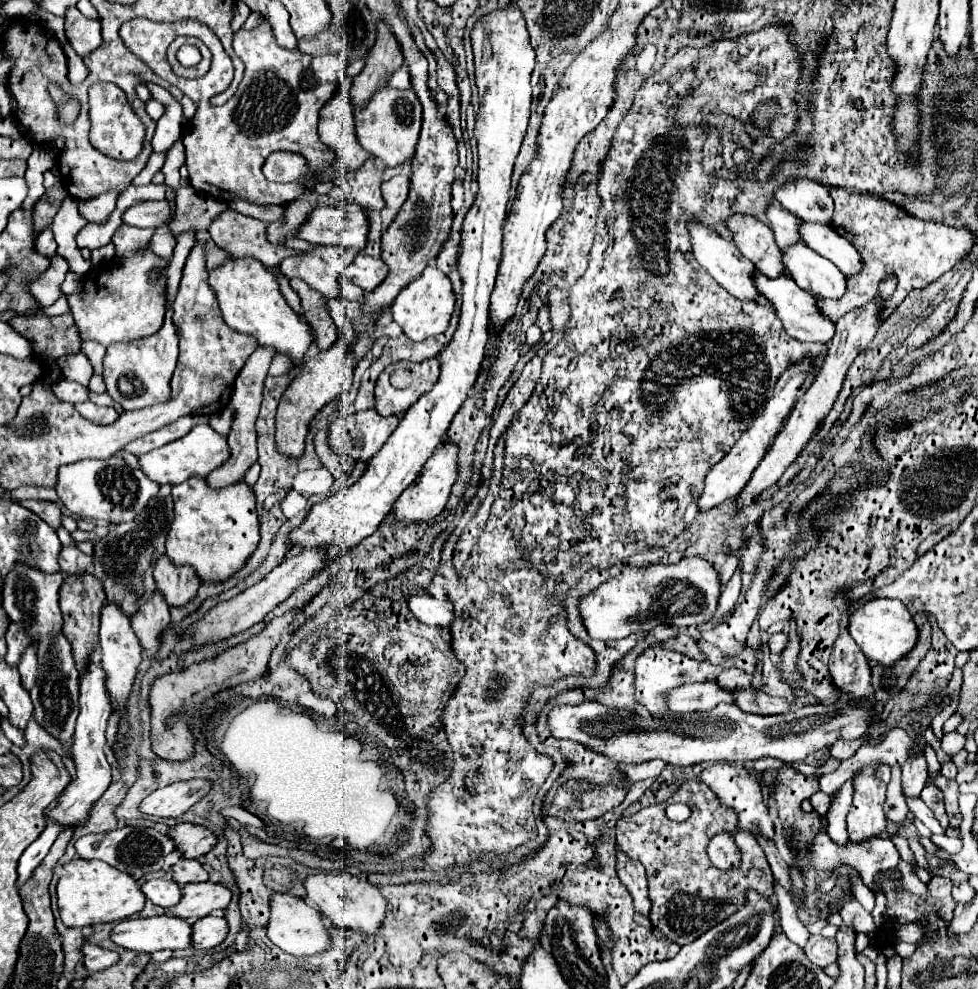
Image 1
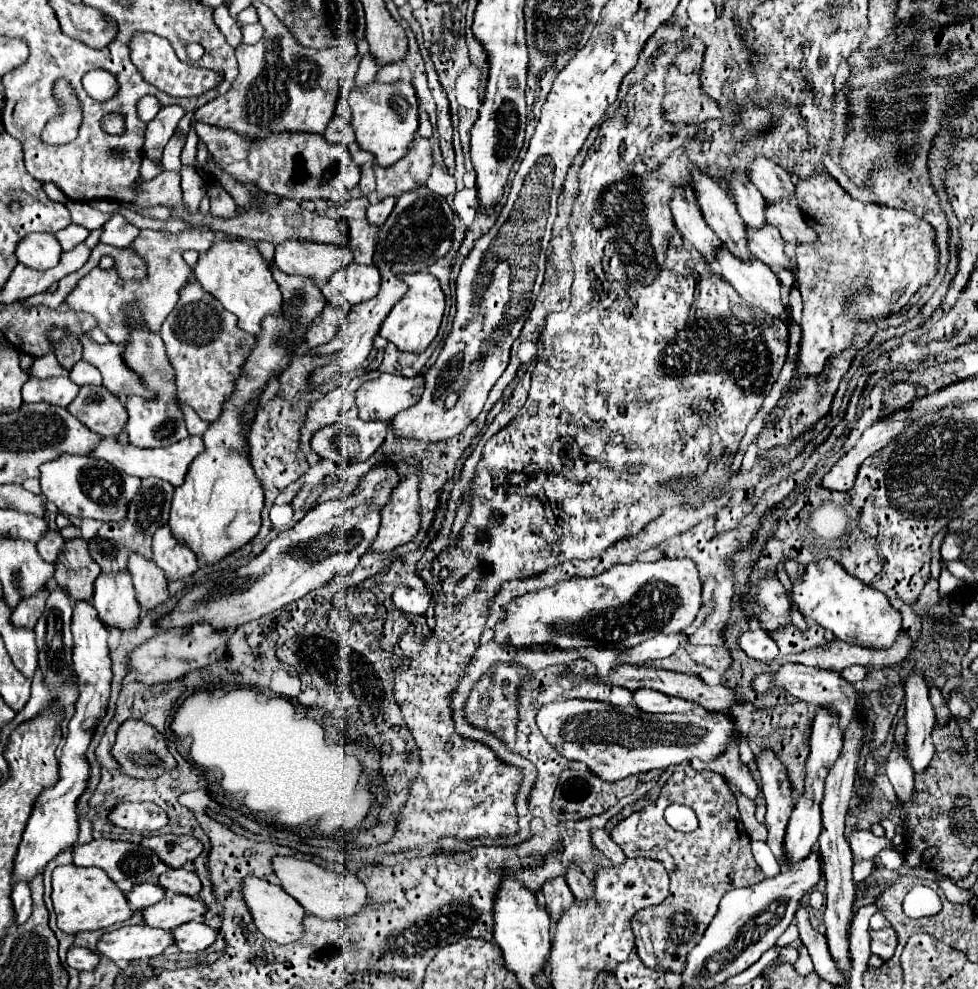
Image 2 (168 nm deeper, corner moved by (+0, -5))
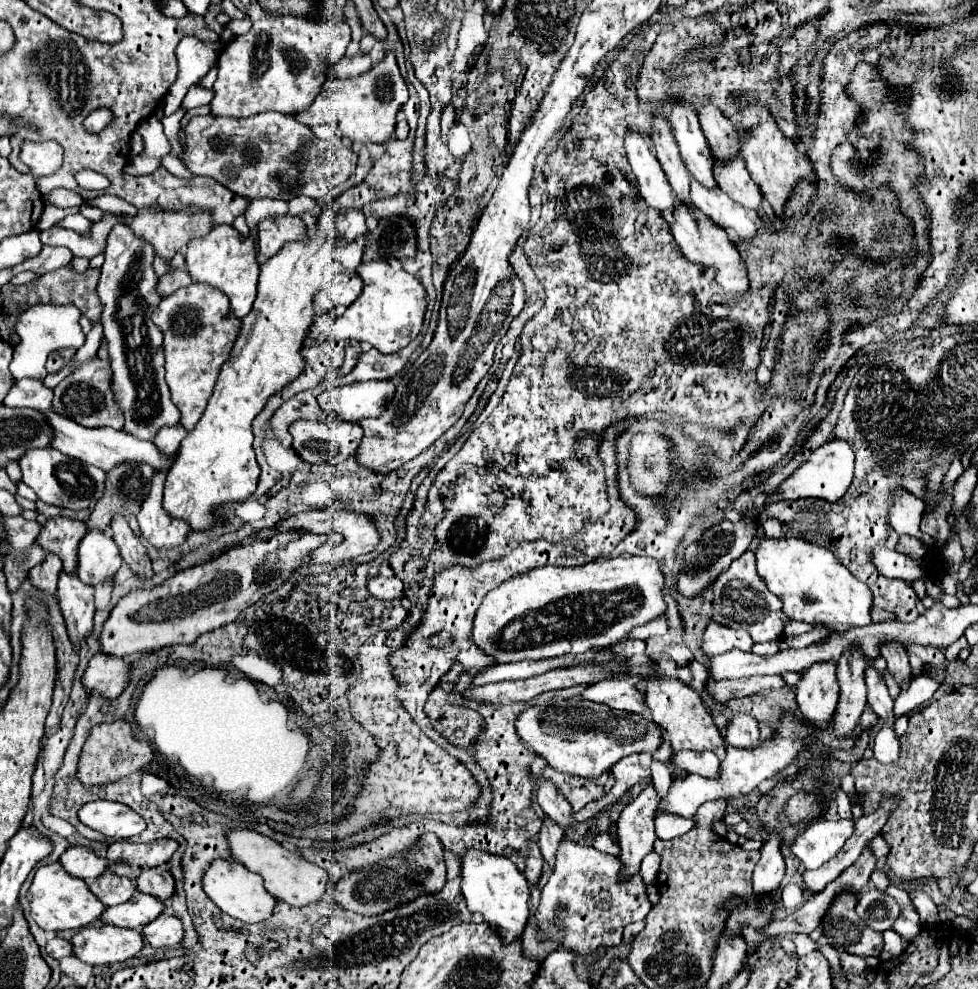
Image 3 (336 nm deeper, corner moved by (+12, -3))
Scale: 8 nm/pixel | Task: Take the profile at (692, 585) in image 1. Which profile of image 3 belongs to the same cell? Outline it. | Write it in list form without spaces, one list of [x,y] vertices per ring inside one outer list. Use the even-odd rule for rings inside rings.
[[[619,556],[605,562],[589,562],[577,568],[539,566],[515,574],[483,598],[473,620],[473,642],[497,664],[545,660],[565,654],[581,654],[589,648],[603,648],[615,644],[635,626],[659,618],[665,612],[661,590],[663,574],[657,566],[657,560],[643,556]]]

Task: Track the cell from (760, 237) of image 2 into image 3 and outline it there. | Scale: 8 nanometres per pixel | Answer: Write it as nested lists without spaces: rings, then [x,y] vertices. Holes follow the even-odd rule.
[[[695,178],[691,180],[691,202],[715,220],[735,242],[747,240],[757,232],[755,220],[743,206],[737,206],[723,190],[705,190]]]

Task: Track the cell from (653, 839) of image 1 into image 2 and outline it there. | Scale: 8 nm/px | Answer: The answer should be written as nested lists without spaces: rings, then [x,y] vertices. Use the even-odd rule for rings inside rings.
[[[689,764],[675,770],[663,786],[657,802],[621,820],[611,830],[611,838],[621,846],[627,858],[653,858],[665,866],[671,878],[669,896],[653,908],[639,910],[631,922],[637,938],[637,954],[645,966],[655,970],[681,972],[685,968],[687,952],[699,944],[705,928],[717,914],[721,898],[733,888],[753,886],[765,878],[753,860],[751,840],[741,824],[737,800],[731,788],[719,774],[699,774]],[[671,804],[693,808],[699,818],[699,828],[691,834],[673,830],[664,818],[665,808]]]

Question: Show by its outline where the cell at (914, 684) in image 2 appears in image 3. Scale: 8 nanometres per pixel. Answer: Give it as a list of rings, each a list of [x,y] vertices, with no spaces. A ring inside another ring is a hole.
[[[885,642],[885,646],[881,646],[881,656],[887,660],[887,670],[897,678],[901,690],[907,690],[911,682],[911,666],[905,646],[899,646],[899,642]]]

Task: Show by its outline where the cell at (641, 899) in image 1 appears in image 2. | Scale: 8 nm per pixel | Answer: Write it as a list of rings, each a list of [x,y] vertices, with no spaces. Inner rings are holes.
[[[605,830],[593,832],[593,844],[611,860],[611,866],[615,866],[615,868],[617,868],[617,864],[627,860],[627,856],[621,852],[621,848],[611,840],[609,832],[605,832]]]

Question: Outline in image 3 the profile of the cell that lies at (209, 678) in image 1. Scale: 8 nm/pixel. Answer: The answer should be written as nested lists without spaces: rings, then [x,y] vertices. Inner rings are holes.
[[[121,720],[115,722],[103,722],[91,728],[81,756],[79,756],[79,764],[77,764],[77,780],[83,784],[109,784],[119,780],[121,776],[129,776],[137,770],[141,770],[147,762],[151,762],[153,758],[153,750],[147,742],[137,740],[131,732],[131,728],[121,726]]]

